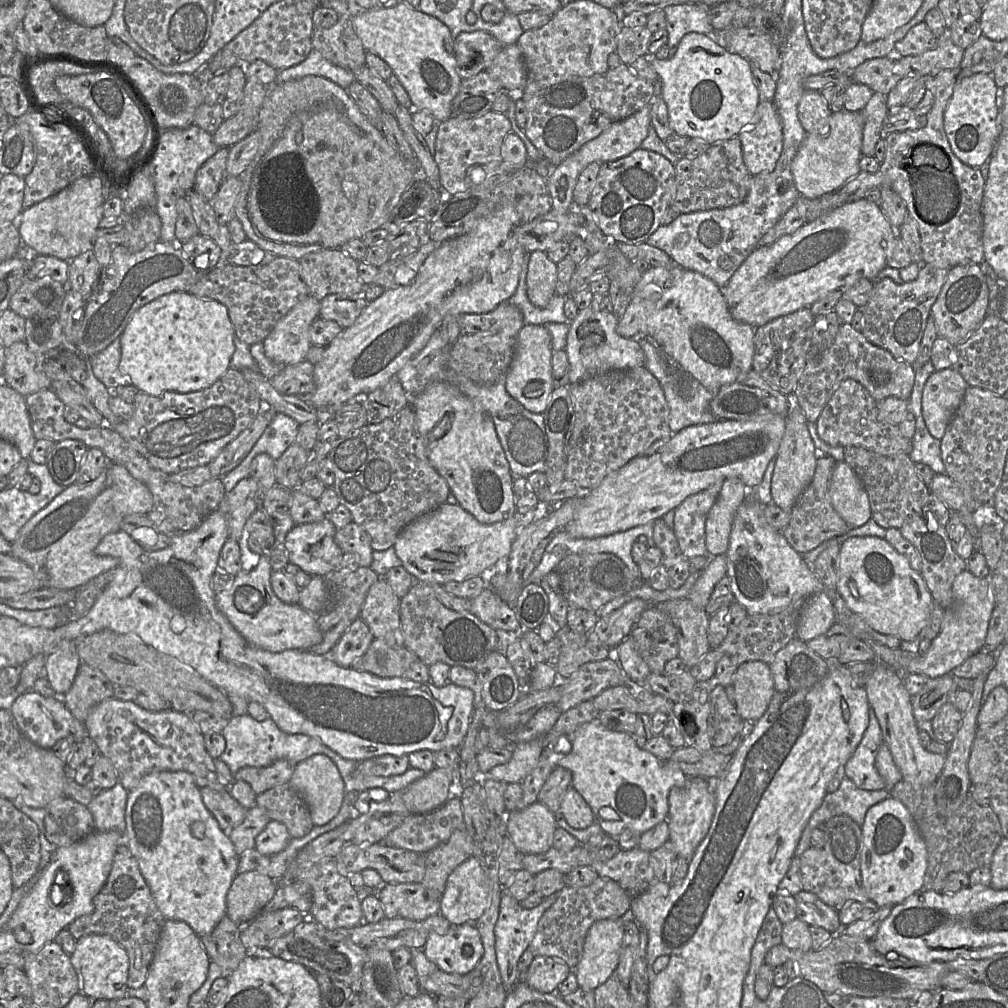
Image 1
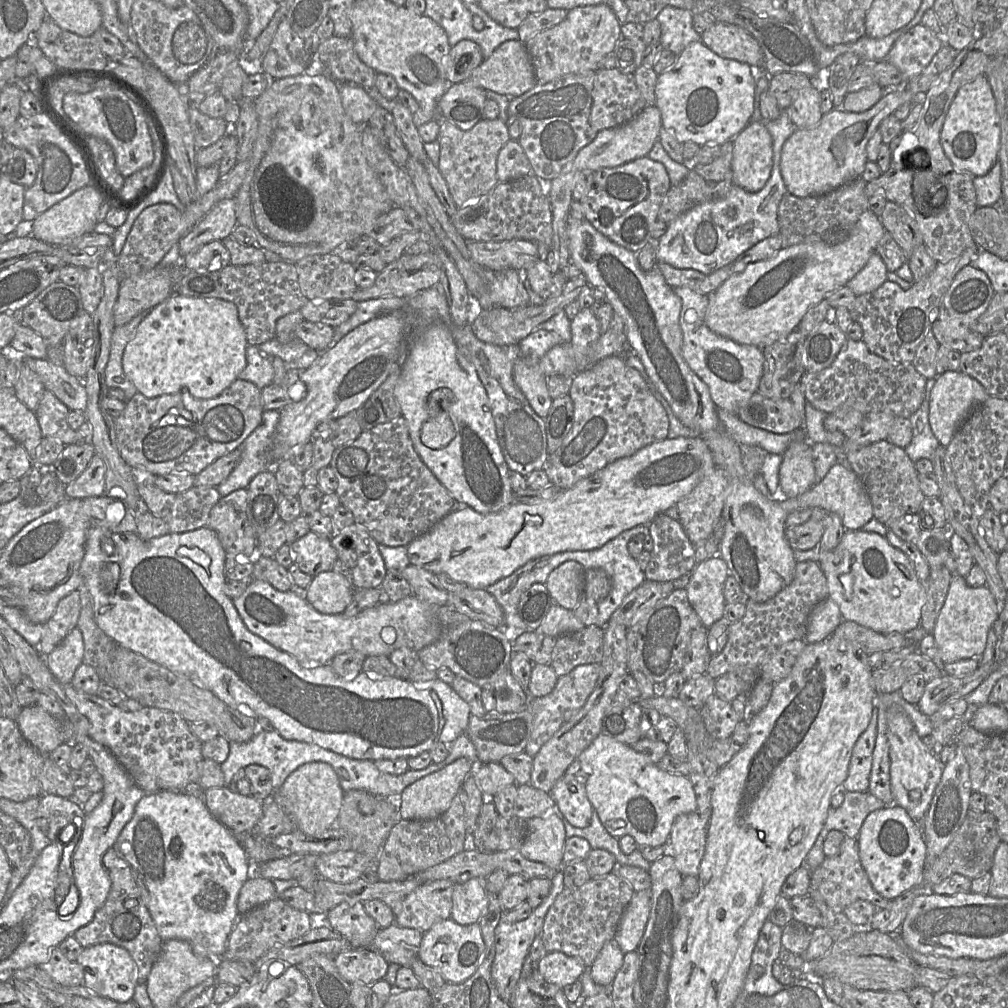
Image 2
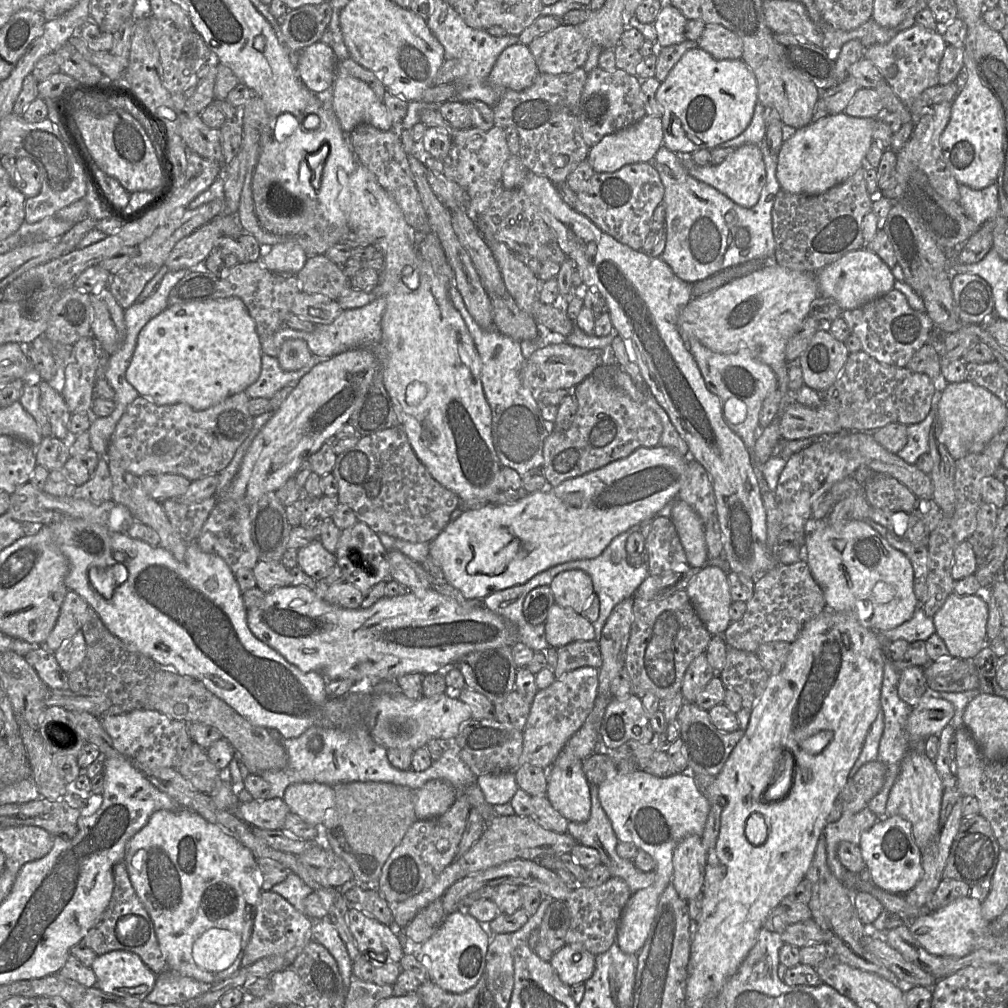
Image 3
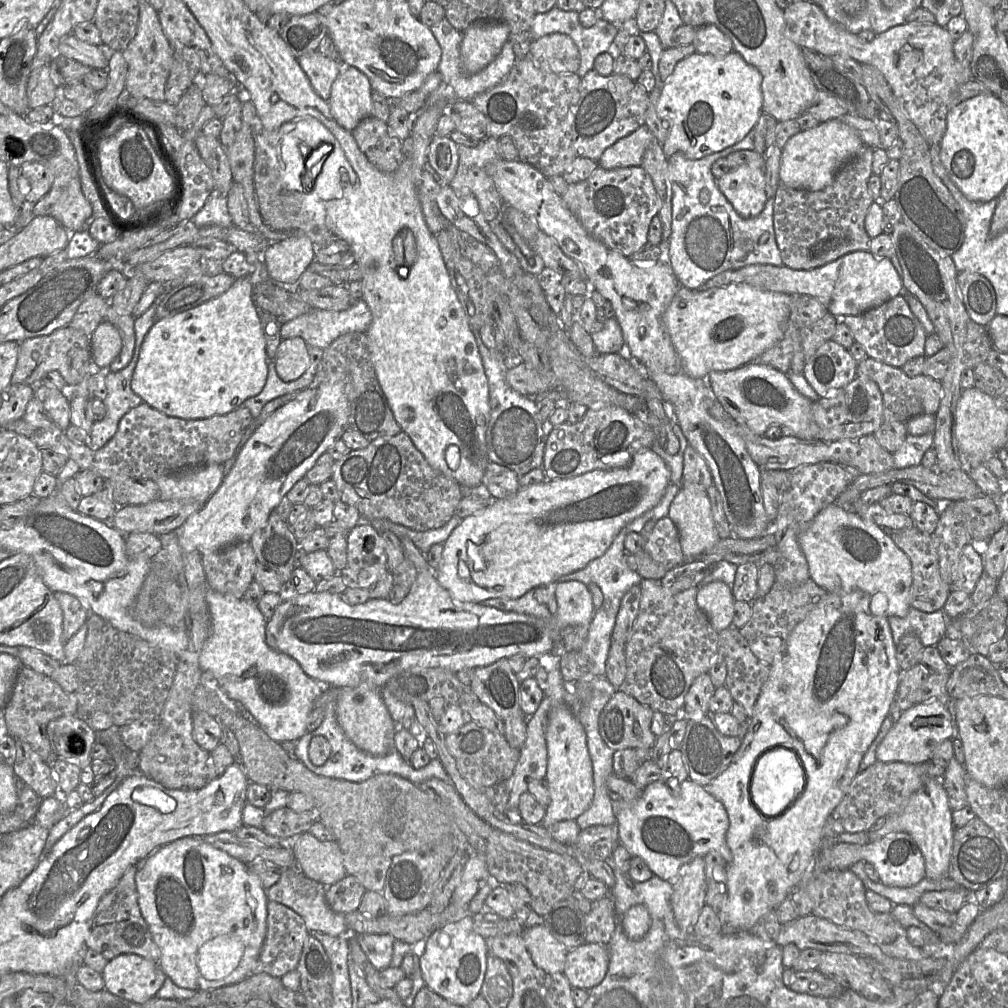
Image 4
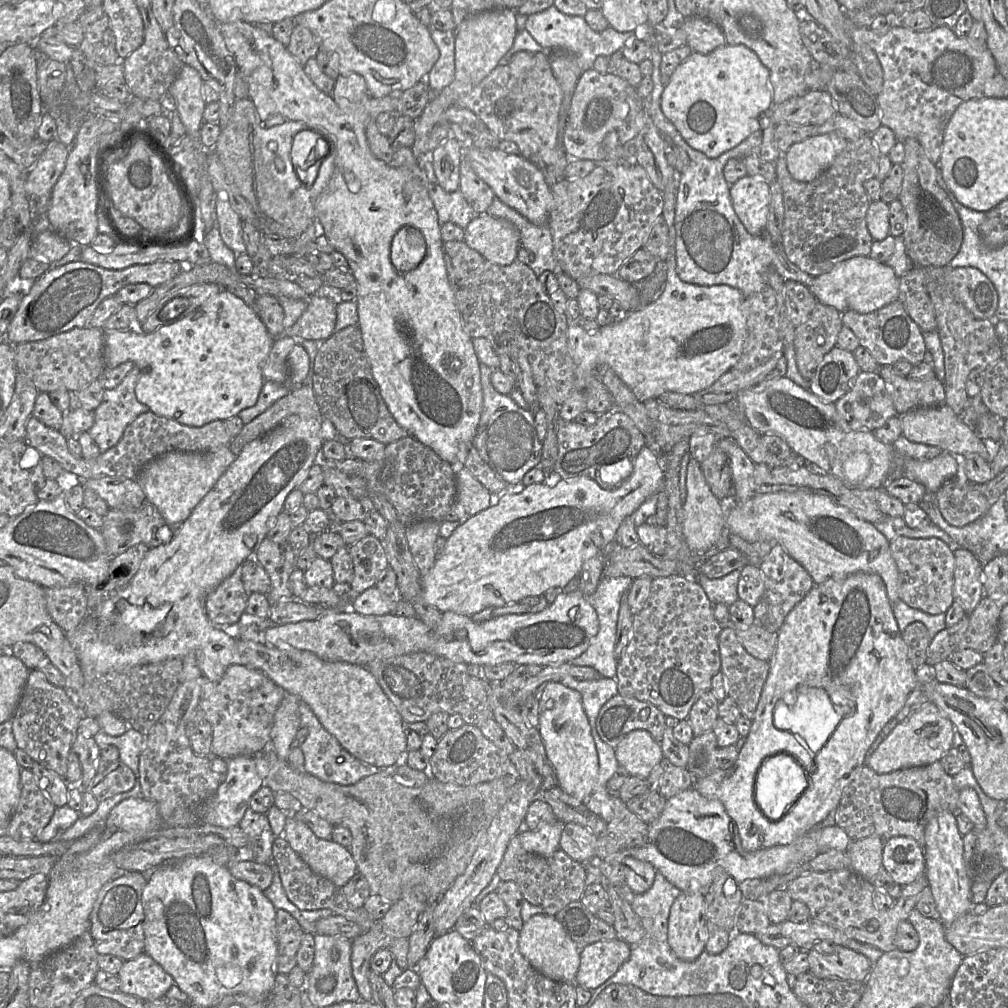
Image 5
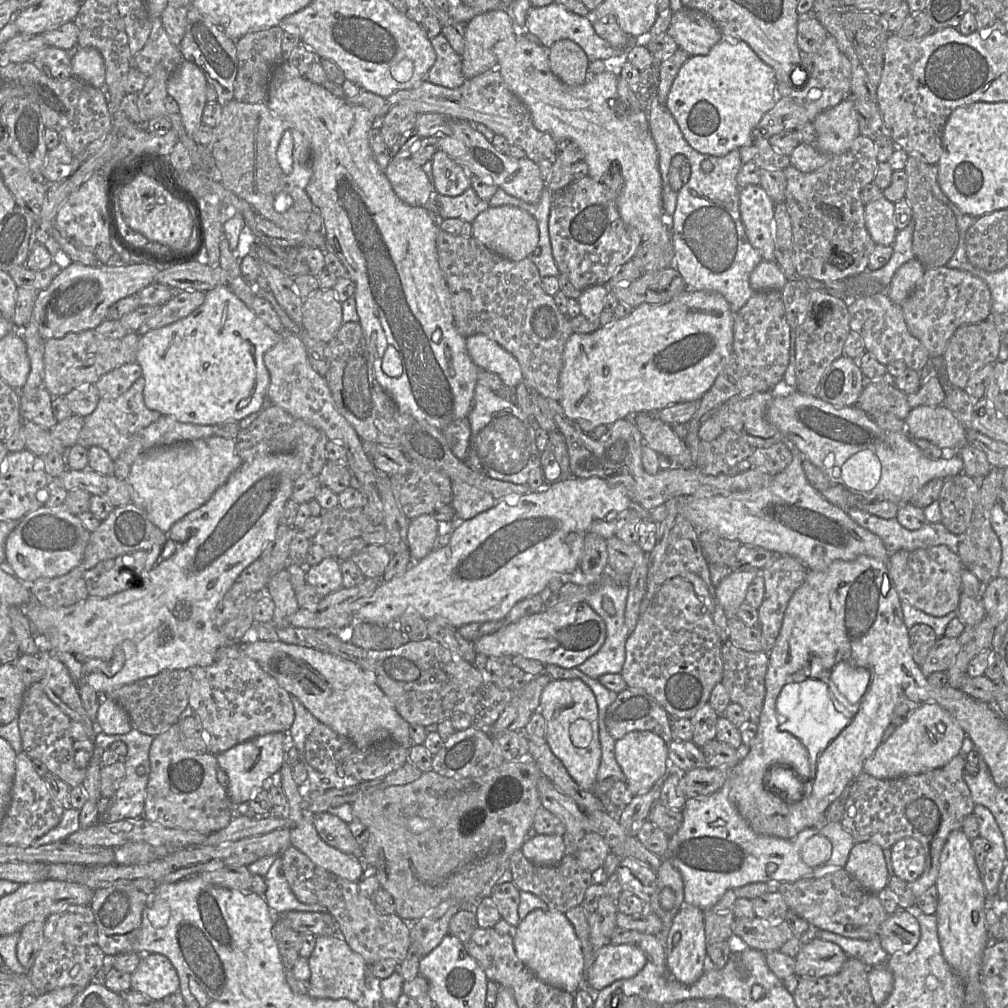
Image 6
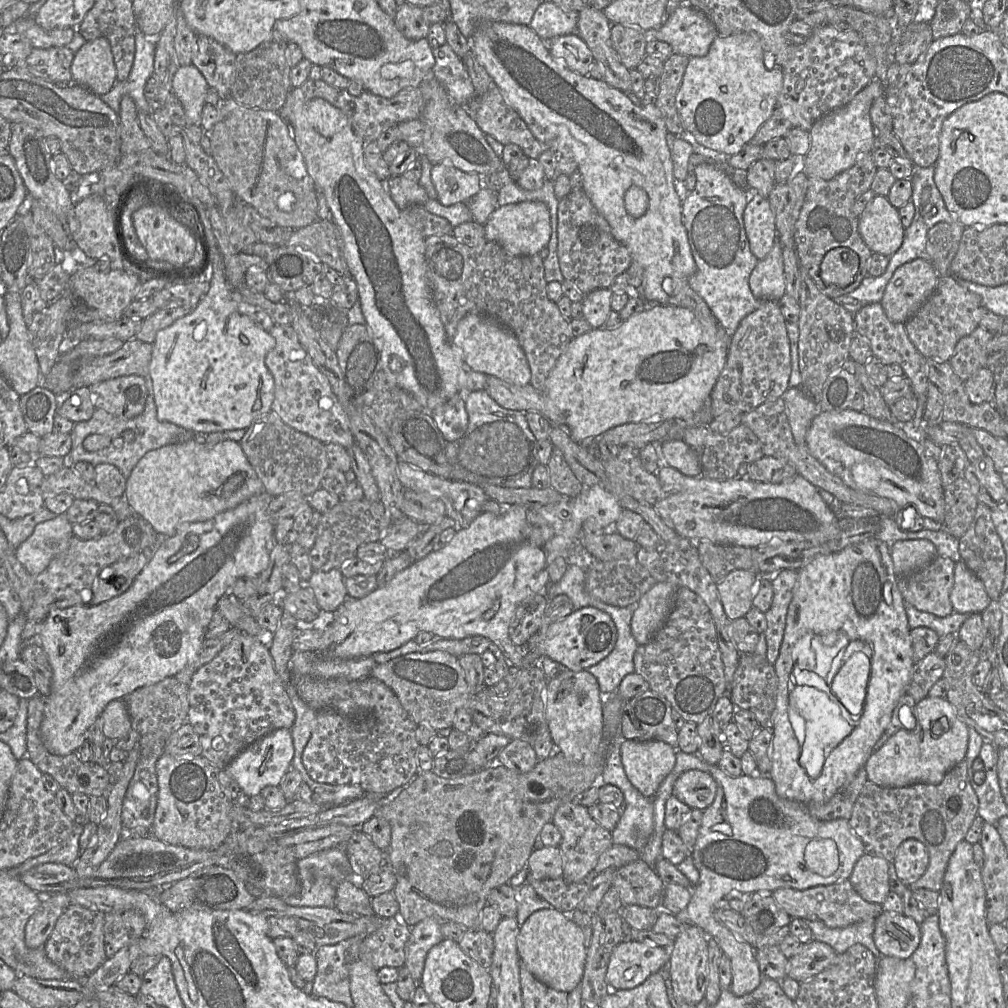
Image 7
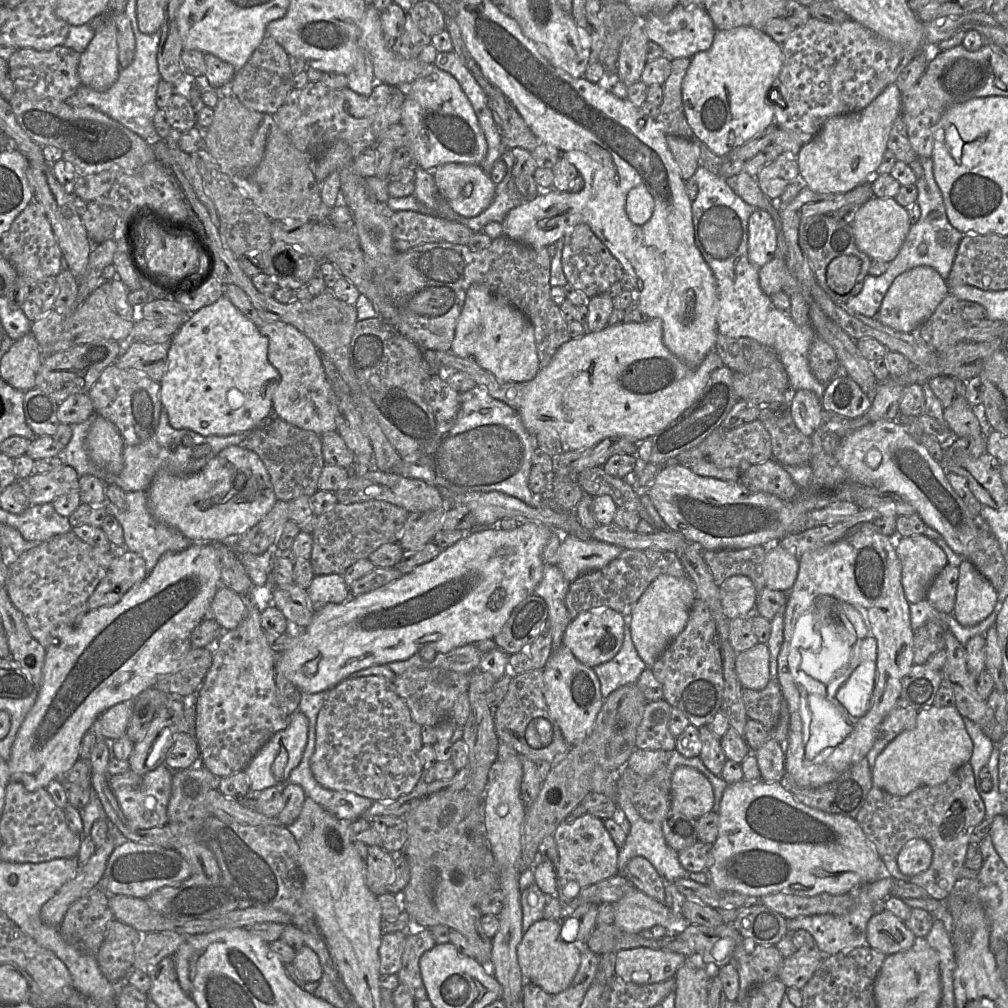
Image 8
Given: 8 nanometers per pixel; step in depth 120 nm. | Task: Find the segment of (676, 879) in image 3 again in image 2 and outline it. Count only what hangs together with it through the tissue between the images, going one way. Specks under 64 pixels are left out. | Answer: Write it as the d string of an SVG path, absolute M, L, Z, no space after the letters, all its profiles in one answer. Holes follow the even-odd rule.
M696 812L681 814L675 819L668 841L669 853L674 857L681 875L698 877L705 853L709 822Z

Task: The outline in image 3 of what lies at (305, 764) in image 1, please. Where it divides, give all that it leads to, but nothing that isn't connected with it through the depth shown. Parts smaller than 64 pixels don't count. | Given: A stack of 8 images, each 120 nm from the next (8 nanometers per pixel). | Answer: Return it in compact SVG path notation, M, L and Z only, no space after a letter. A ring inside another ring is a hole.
M319 782L291 784L286 788L282 799L291 813L320 828L335 804L333 787Z

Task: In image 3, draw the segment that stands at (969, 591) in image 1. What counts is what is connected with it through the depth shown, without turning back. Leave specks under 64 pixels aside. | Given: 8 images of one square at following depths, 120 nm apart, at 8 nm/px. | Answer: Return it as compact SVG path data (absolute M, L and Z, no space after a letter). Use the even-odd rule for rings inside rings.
M951 593L933 616L936 633L944 641L949 655L959 659L973 659L988 644L988 603L983 594L960 596Z

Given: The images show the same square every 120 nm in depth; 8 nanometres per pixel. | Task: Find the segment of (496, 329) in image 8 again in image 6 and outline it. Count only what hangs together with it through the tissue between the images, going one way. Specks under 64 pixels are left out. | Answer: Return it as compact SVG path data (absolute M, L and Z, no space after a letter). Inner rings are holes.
M484 334L466 337L467 351L477 367L496 373L506 388L512 390L523 382L523 373L517 359L496 341Z

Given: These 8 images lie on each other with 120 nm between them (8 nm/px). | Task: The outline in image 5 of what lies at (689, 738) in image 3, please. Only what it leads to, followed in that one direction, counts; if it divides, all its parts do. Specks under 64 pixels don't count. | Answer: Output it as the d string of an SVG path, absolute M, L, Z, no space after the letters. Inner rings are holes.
M712 730L694 736L688 748L686 769L694 779L706 777L719 769L729 768L739 754L736 744L720 747Z

